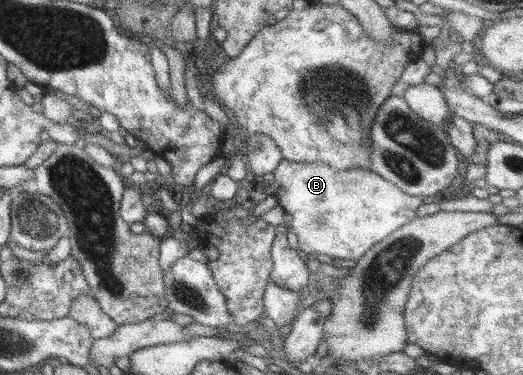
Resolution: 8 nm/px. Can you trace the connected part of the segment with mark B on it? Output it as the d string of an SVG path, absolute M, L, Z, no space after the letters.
M281 159L277 163L277 166L273 169L273 178L274 184L279 185L275 193L277 197L277 204L281 206L286 215L286 225L287 229L295 234L297 237L297 248L296 250L303 255L304 257L311 255L313 257L318 256L320 259L332 260L332 259L341 259L341 260L354 260L356 261L369 247L373 246L377 241L383 240L388 234L391 234L394 230L397 230L403 224L409 222L413 217L415 217L415 210L419 204L423 202L422 197L409 196L404 192L401 192L401 189L393 186L388 180L377 176L377 173L372 173L369 170L360 169L359 167L353 167L349 169L333 169L325 163L301 163L299 161L290 161Z

